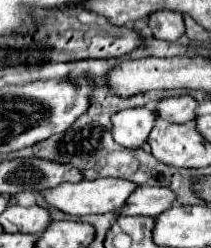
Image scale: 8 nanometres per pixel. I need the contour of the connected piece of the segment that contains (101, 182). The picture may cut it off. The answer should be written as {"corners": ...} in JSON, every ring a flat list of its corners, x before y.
{"corners":[[107,177,107,179,95,179,95,181,63,183,53,189,41,191,41,195,49,207,59,209,73,217,81,217,81,215,91,215,91,213,111,213,119,209,119,205,123,205,123,201,127,201,127,197,131,195,131,189,135,189,135,185,131,185,129,181]]}

